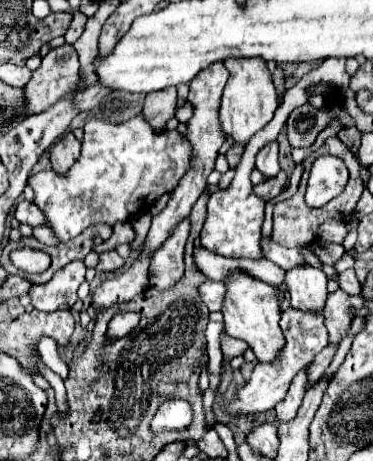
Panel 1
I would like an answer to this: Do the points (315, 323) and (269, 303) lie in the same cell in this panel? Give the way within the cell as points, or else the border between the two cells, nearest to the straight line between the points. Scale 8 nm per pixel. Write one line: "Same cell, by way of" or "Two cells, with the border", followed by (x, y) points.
Two cells, with the border (256, 361), (272, 362), (276, 357), (278, 357), (279, 350), (282, 350), (284, 344), (284, 336), (283, 331), (279, 326), (282, 312)

